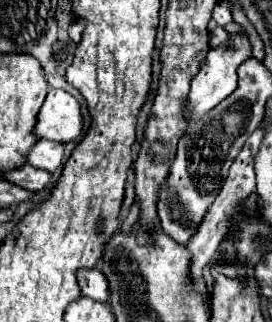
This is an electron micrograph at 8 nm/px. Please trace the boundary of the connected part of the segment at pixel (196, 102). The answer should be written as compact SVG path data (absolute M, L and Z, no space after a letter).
M231 34L233 46L219 46L209 50L205 64L201 66L199 74L191 80L191 92L187 98L187 106L185 106L185 114L191 116L191 122L201 120L207 112L211 112L219 102L223 102L235 88L237 88L237 66L247 60L247 56L251 56L251 44L247 40L245 34Z

